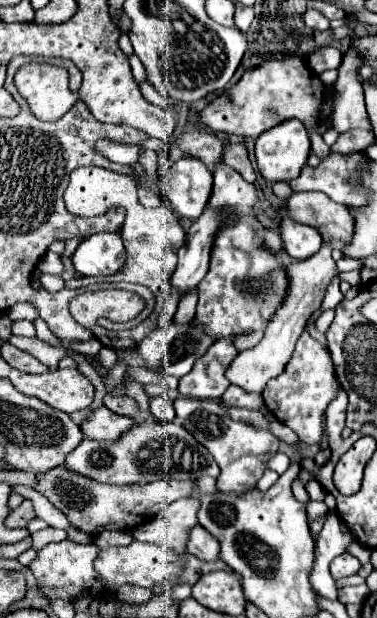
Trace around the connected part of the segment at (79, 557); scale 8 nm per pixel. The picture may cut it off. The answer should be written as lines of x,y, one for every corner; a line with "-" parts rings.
62,540
62,542
52,542
52,544
46,544
40,552
38,552
38,556
36,556
36,560
30,564
30,570
32,570
32,574
36,576
36,580
38,580
38,588
48,596
48,598
62,598
62,600
72,600
74,596
84,596
84,594
90,594
91,596
98,597
98,587
103,590
103,583
100,581
100,575
94,572
94,558
98,556
98,546
96,544
76,544
76,542
72,542
72,540

